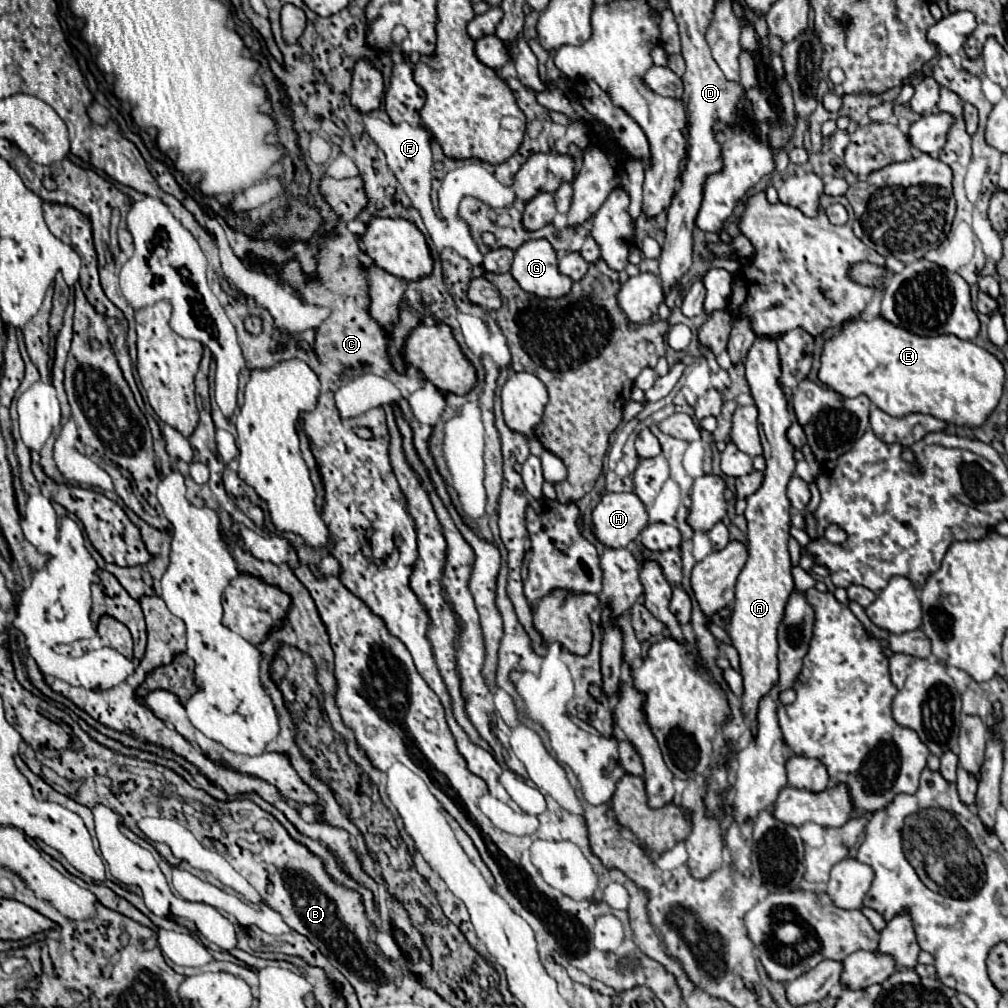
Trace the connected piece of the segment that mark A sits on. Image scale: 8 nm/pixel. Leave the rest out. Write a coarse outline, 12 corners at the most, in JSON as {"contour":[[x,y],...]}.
{"contour":[[776,338],[744,368],[766,470],[746,498],[748,560],[728,634],[742,704],[778,682],[776,632],[794,580],[788,554],[792,418]]}

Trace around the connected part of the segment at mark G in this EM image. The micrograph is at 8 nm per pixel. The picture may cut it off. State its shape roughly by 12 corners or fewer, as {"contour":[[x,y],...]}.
{"contour":[[526,240],[510,274],[540,298],[560,298],[572,280],[560,274],[552,244]]}

